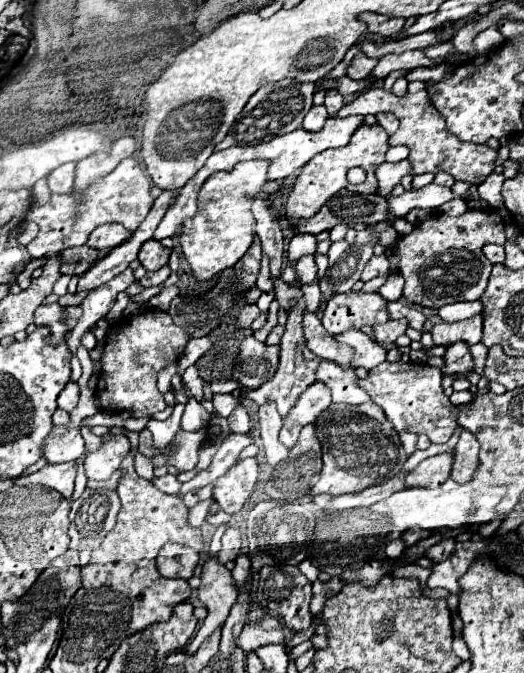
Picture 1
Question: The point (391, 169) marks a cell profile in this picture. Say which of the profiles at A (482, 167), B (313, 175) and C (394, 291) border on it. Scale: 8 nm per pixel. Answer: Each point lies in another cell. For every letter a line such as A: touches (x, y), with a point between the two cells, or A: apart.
A: touches (409, 166)
B: touches (377, 177)
C: apart

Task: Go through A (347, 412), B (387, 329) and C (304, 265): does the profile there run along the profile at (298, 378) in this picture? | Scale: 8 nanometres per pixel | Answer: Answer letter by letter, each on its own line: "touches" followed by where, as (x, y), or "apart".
A: apart
B: apart
C: touches (309, 283)

